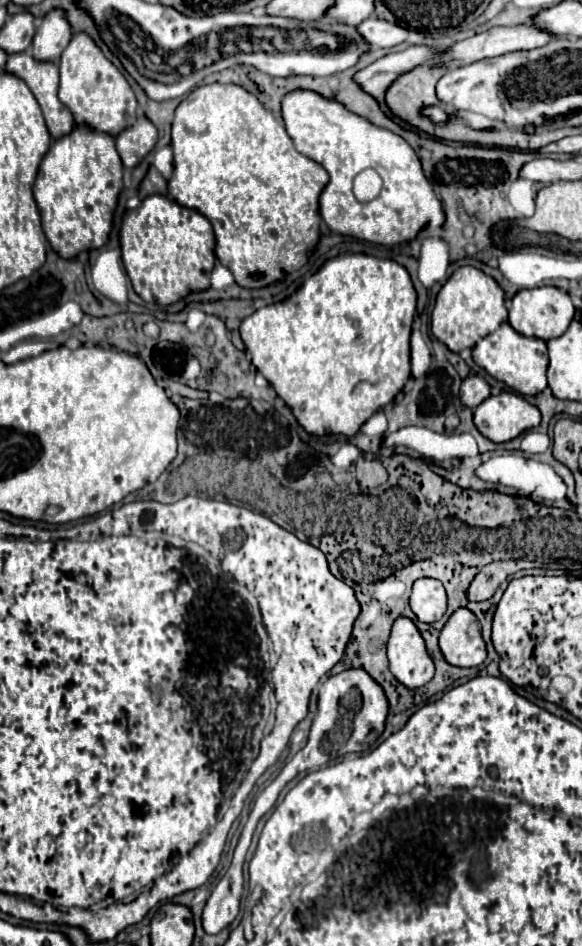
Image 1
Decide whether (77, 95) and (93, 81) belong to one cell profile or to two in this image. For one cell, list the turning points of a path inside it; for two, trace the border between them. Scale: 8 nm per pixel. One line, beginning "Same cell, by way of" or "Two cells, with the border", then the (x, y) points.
Same cell, by way of (79, 80)

